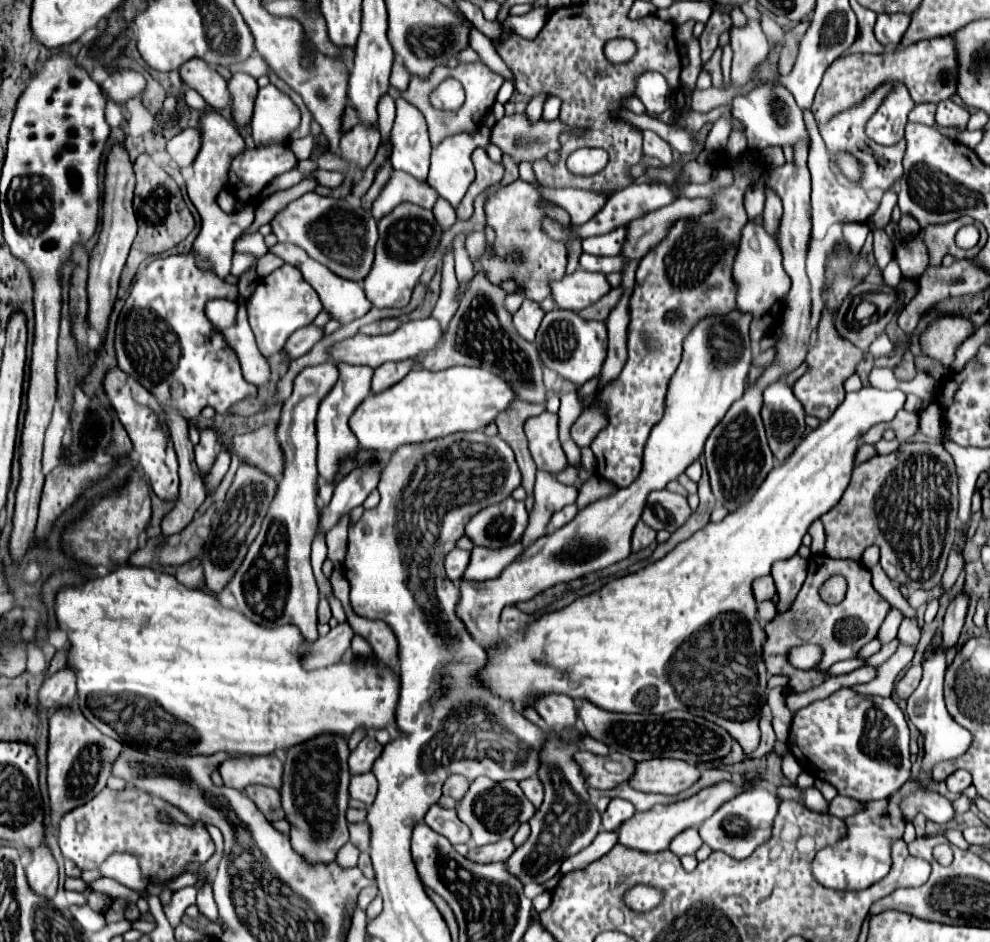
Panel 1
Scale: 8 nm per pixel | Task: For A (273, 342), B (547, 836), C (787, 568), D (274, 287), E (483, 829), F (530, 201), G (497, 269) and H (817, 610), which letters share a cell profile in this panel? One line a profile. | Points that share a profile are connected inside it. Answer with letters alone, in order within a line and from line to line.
A D
B
C
E
F G
H

